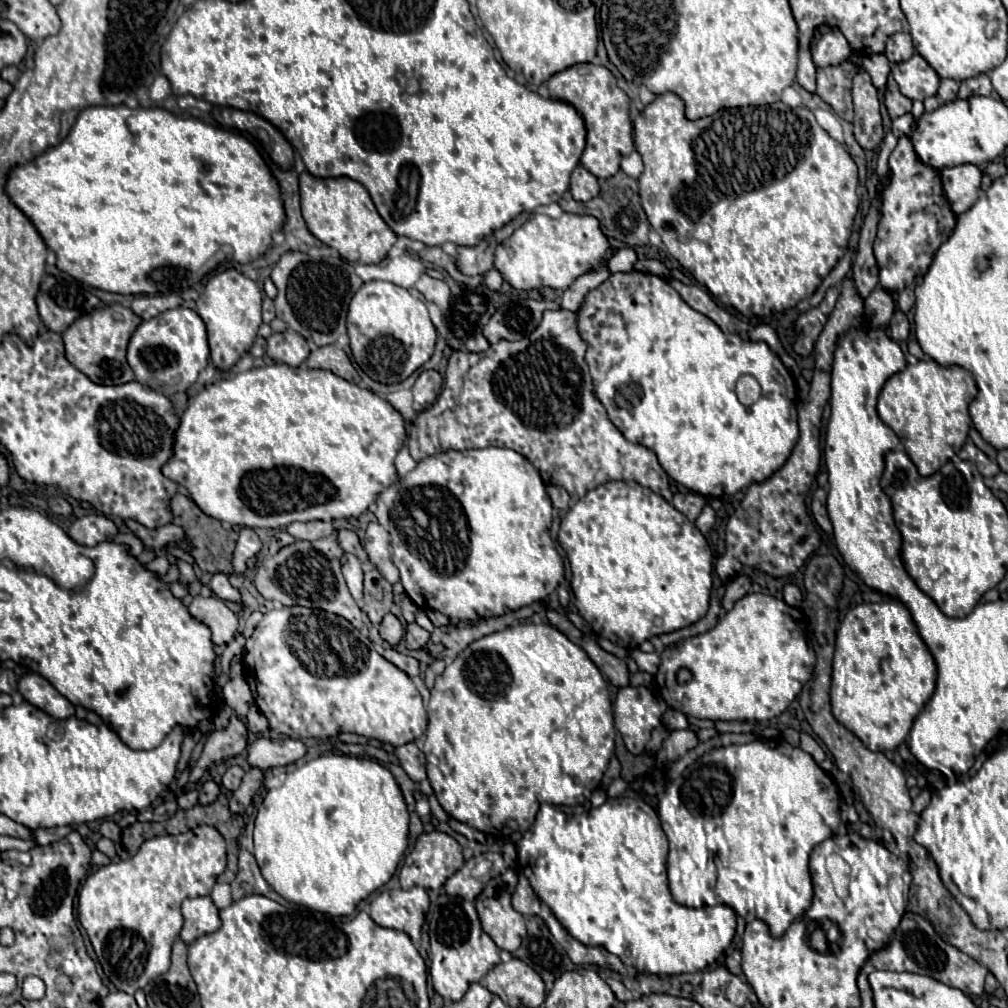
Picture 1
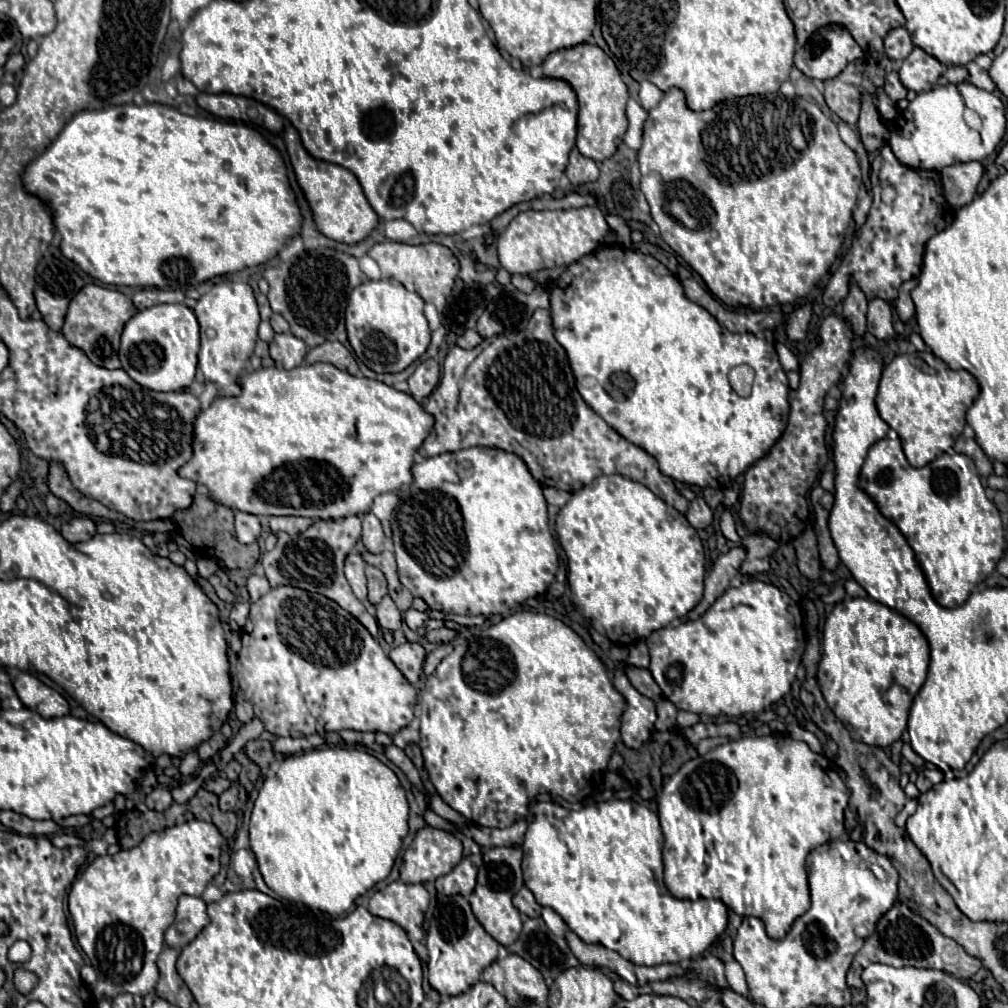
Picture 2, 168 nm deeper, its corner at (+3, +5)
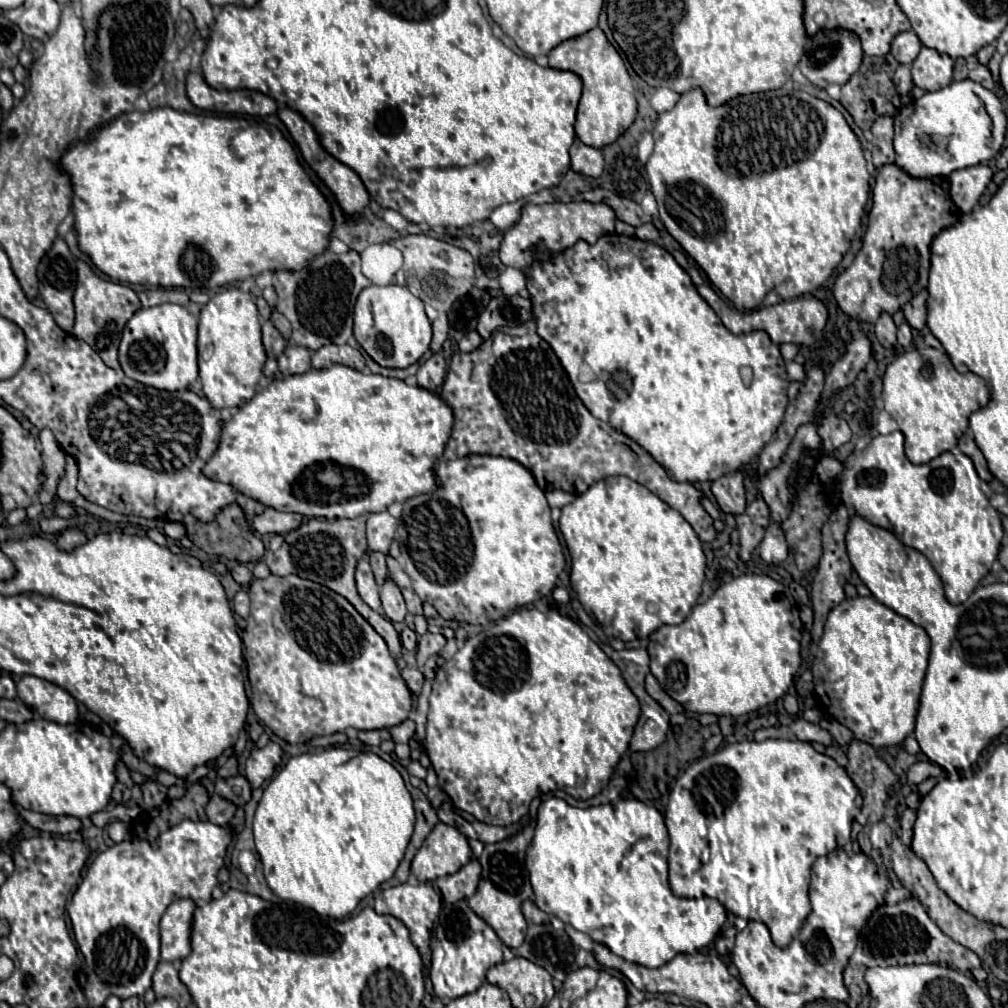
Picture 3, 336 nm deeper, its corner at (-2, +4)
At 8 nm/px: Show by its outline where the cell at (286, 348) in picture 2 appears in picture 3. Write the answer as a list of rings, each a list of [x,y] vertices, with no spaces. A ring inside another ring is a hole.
[[[287,346],[285,352],[277,358],[277,364],[285,376],[303,374],[311,368],[311,356],[309,350],[303,346]]]

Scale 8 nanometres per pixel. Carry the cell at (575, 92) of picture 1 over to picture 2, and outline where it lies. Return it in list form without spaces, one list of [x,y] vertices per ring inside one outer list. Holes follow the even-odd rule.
[[[584,43],[548,55],[548,59],[542,63],[542,69],[546,77],[558,77],[570,83],[570,87],[578,95],[580,111],[578,111],[576,147],[580,149],[580,153],[596,163],[612,157],[628,129],[628,119],[624,113],[628,101],[628,89],[614,61],[600,47]]]

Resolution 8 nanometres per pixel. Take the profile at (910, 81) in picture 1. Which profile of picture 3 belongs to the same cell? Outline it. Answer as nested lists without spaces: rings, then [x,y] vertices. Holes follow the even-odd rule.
[[[923,46],[913,66],[913,82],[923,90],[941,90],[953,80],[953,58]]]

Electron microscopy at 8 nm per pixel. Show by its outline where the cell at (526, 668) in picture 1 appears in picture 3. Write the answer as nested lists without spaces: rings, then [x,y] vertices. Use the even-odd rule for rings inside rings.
[[[525,606],[507,616],[499,624],[487,626],[487,630],[471,636],[457,654],[445,662],[443,668],[437,670],[433,690],[429,696],[429,716],[427,716],[427,736],[425,736],[425,750],[431,758],[431,764],[439,776],[439,786],[445,790],[445,794],[453,800],[453,804],[473,814],[477,820],[493,824],[493,826],[509,826],[519,822],[527,812],[531,800],[541,792],[553,792],[563,790],[571,794],[575,800],[589,800],[597,796],[609,782],[619,758],[629,748],[629,740],[633,736],[633,728],[639,720],[641,704],[637,696],[629,690],[625,684],[621,670],[609,660],[609,656],[599,648],[597,642],[593,642],[579,624],[569,620],[556,609],[550,608],[545,611],[538,610],[534,606]]]

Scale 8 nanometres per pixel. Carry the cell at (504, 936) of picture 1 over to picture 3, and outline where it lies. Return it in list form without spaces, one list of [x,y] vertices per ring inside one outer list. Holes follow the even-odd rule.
[[[527,824],[525,828],[521,828],[517,834],[495,842],[495,844],[485,844],[483,854],[479,856],[481,862],[481,890],[477,888],[477,892],[467,900],[469,908],[483,918],[501,938],[501,942],[509,948],[519,948],[525,940],[525,932],[527,932],[527,922],[523,918],[521,912],[521,904],[533,896],[531,890],[531,882],[529,882],[529,872],[525,868],[525,850],[529,846],[533,838],[533,824]]]

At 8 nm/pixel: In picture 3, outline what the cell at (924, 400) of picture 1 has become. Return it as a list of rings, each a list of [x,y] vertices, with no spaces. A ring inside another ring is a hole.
[[[923,348],[901,354],[883,376],[883,404],[905,436],[905,454],[913,464],[927,464],[941,452],[953,450],[967,428],[971,412],[989,402],[987,382],[973,374],[959,374],[945,350]]]

